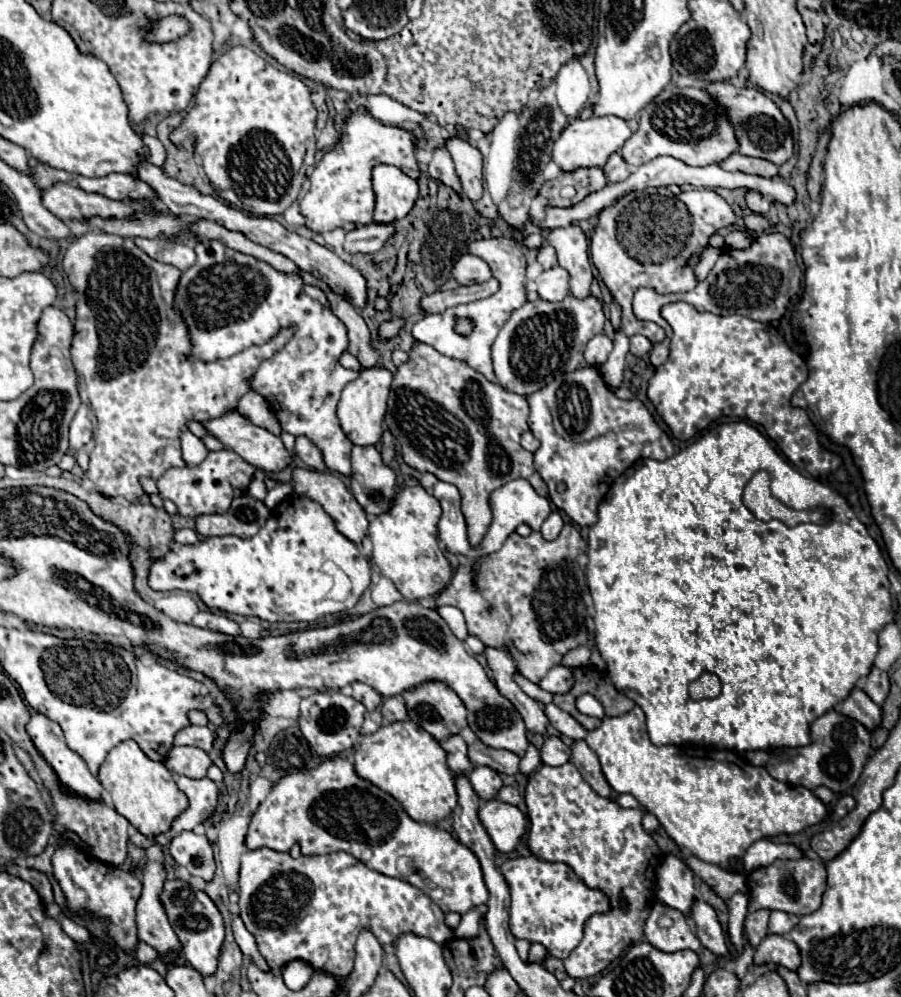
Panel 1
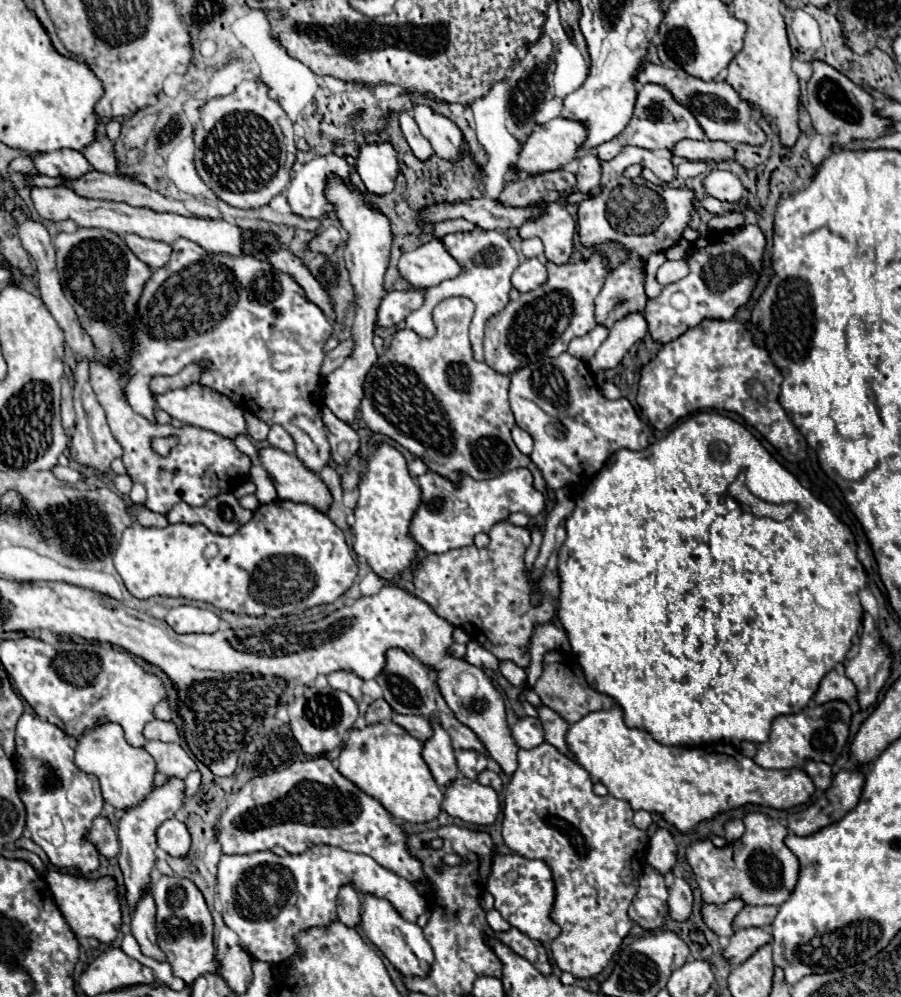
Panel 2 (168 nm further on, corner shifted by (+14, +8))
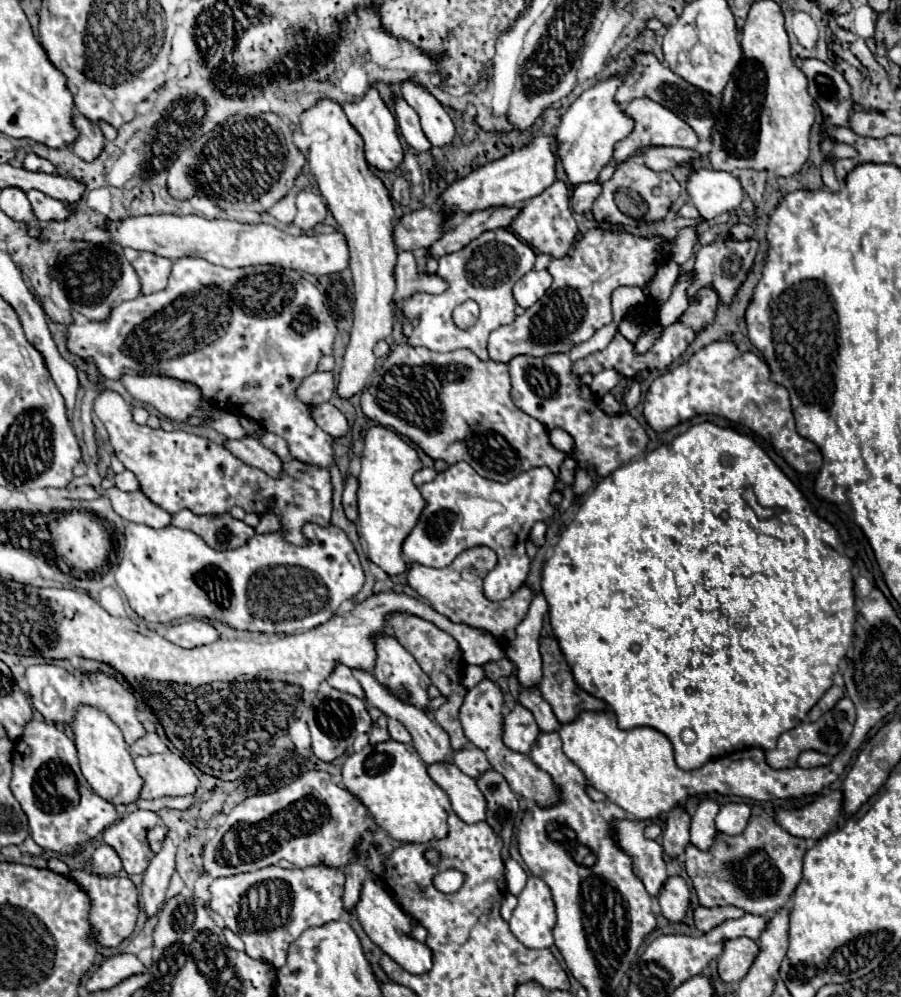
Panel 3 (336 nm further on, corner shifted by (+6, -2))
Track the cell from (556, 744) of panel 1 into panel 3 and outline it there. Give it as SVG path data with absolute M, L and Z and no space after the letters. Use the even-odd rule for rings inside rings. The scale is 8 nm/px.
M516 705L504 717L504 743L512 751L528 753L532 749L532 743L536 743L538 735L540 729L536 727L536 721L526 707Z

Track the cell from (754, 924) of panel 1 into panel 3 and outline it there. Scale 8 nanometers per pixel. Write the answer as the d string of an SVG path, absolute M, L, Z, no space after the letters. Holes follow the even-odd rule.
M698 907L694 911L694 923L700 931L708 933L712 931L712 927L718 927L720 923L728 921L728 919L740 919L744 917L744 911L738 907L716 907L716 909L708 909L708 907Z

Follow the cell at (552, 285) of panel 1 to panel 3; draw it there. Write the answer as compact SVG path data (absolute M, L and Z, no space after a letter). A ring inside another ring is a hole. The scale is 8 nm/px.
M544 269L544 271L530 271L526 273L516 285L514 285L514 299L520 307L530 307L532 303L536 303L544 293L546 289L552 285L552 277L550 273Z

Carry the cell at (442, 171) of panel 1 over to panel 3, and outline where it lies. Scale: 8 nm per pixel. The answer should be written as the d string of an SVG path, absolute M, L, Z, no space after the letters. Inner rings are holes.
M396 99L396 121L398 121L402 137L406 139L406 143L410 147L414 147L416 151L430 151L432 149L430 141L422 133L416 111L412 107L408 107L408 103L404 99Z

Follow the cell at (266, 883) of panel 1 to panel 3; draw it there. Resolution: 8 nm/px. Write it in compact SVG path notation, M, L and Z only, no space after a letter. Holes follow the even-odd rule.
M270 865L260 871L214 879L210 885L210 909L244 941L246 953L252 959L262 959L280 969L286 963L290 943L306 929L342 917L342 885L344 873L340 867L312 865L306 869L282 869Z

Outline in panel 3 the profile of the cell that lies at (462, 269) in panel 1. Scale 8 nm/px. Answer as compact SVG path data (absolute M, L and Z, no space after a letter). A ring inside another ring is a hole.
M408 251L398 253L398 263L396 263L394 277L396 277L394 301L410 299L414 293L438 295L444 289L448 289L448 283L444 283L444 279L440 279L440 275L418 271L414 255L408 253Z

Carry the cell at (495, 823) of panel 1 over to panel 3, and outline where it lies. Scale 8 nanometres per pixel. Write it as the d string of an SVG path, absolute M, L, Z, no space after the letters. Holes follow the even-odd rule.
M454 763L430 765L428 773L448 793L452 811L464 823L478 823L486 819L486 799L472 777L464 775Z

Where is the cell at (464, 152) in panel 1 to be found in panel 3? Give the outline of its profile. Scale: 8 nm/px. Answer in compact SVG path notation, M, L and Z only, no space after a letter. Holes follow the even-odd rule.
M406 81L402 83L402 97L418 113L422 131L434 147L444 147L454 141L454 135L456 135L454 123L446 113L446 109L430 93Z

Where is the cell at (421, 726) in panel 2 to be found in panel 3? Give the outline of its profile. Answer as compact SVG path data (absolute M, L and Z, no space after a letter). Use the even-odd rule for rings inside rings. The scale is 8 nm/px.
M388 719L388 731L394 741L400 743L412 743L412 735L408 735L408 729L398 719Z

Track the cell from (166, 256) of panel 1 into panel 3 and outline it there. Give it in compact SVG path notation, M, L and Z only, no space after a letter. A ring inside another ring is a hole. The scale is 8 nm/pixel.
M140 253L140 257L132 263L140 283L142 283L142 293L154 293L166 287L168 275L172 271L172 261L166 257L158 257L152 253Z

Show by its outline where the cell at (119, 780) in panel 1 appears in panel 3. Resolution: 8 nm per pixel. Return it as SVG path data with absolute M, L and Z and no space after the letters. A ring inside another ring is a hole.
M82 705L78 707L76 721L72 723L74 729L74 743L78 749L80 769L94 793L98 793L102 799L106 799L112 805L132 805L140 799L140 787L144 787L144 779L140 779L134 759L128 751L128 745L122 737L120 727L110 721L110 717L94 707Z

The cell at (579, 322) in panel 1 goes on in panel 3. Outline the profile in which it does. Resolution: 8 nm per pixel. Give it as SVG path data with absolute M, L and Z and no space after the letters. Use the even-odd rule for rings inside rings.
M592 229L574 245L572 255L552 259L548 273L554 277L552 287L542 301L536 301L516 317L514 323L498 327L490 333L488 353L496 363L510 363L516 355L544 357L552 353L568 353L582 341L588 341L600 327L612 321L610 295L620 285L644 285L656 273L656 257L660 239L638 239L628 233L608 233Z

